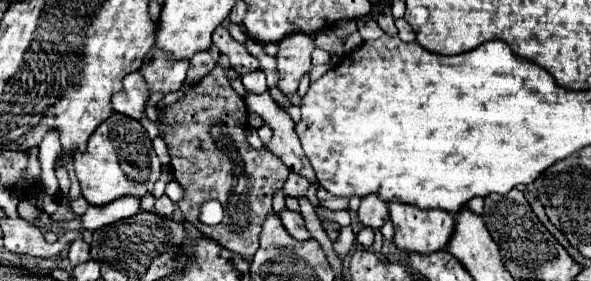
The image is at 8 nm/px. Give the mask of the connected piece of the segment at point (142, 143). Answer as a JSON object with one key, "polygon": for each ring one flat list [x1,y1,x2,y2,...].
{"polygon":[[117,111,105,119,89,137,87,151,77,151,75,173,81,183,81,193,91,205,107,205,119,197,145,197,161,177,161,163,153,151,153,143,143,125]]}

